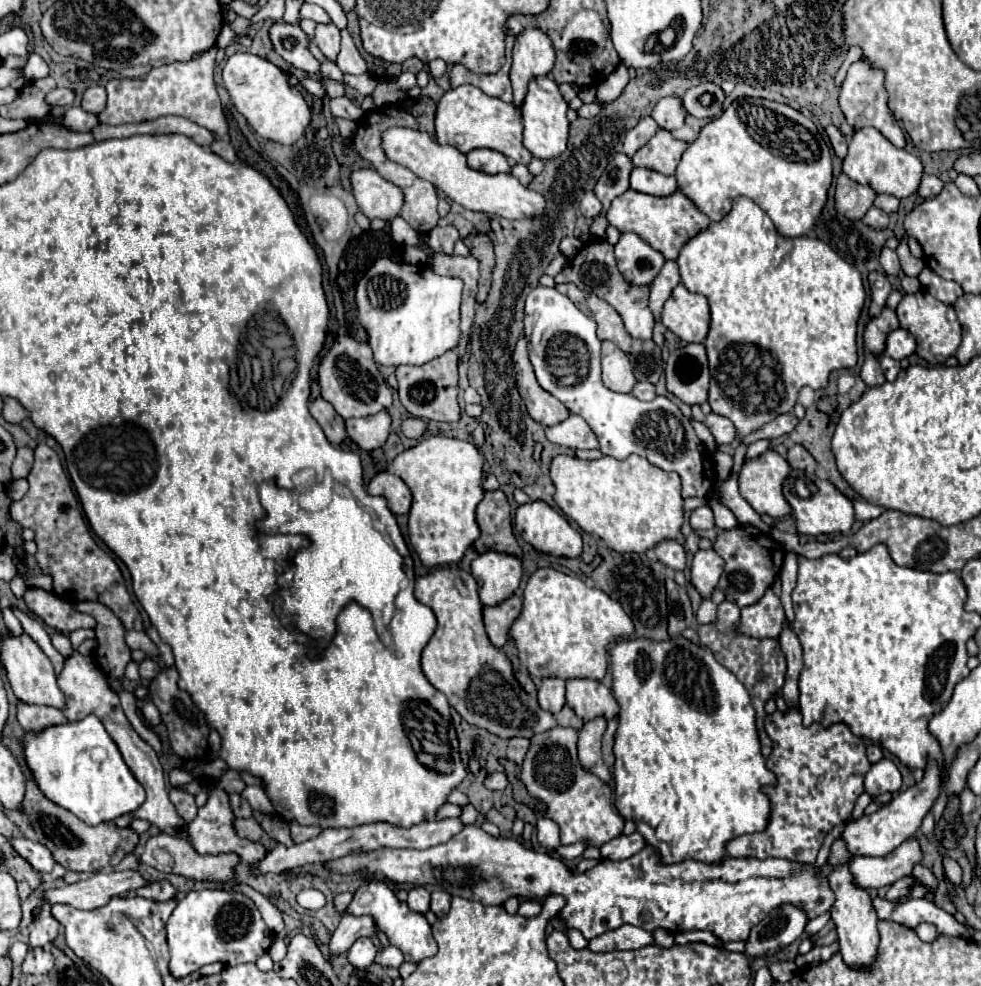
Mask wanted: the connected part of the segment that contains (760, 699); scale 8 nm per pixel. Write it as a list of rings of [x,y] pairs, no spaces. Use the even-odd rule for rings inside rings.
[[[723,601],[717,607],[717,619],[713,623],[705,625],[697,625],[697,633],[699,633],[699,645],[707,647],[713,651],[715,659],[719,659],[719,663],[723,663],[729,671],[735,673],[735,677],[745,685],[745,689],[751,695],[755,713],[757,713],[757,731],[759,731],[759,739],[761,739],[761,753],[765,757],[769,757],[771,753],[771,739],[765,733],[763,721],[765,721],[765,703],[769,699],[773,699],[785,681],[785,655],[781,653],[779,641],[777,639],[755,639],[739,633],[739,607],[735,603]]]

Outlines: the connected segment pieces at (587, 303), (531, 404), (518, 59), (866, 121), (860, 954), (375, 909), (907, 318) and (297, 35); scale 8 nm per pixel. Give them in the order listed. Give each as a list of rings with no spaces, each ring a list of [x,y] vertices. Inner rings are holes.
[[[565,283],[565,285],[555,285],[555,289],[563,295],[567,295],[585,315],[589,315],[595,323],[597,323],[597,337],[601,341],[611,341],[615,343],[621,351],[625,351],[627,355],[631,353],[631,345],[635,343],[633,337],[625,331],[623,321],[619,317],[619,313],[603,299],[599,299],[597,295],[587,295],[585,291],[579,291],[573,283]]]
[[[525,337],[519,339],[519,343],[513,351],[513,363],[515,363],[517,389],[519,389],[523,403],[527,405],[529,415],[543,427],[551,427],[551,425],[557,425],[563,419],[567,419],[569,417],[567,407],[563,407],[563,403],[559,403],[559,399],[555,399],[551,393],[547,393],[539,387],[533,367],[527,357]]]
[[[527,27],[515,37],[511,83],[515,105],[521,107],[527,83],[535,75],[547,75],[555,63],[555,49],[551,39],[539,27]]]
[[[861,57],[857,63],[853,63],[847,69],[847,77],[841,83],[841,91],[839,91],[839,105],[841,111],[847,119],[847,123],[853,129],[863,129],[863,127],[875,127],[877,131],[881,131],[895,147],[905,147],[905,135],[903,129],[899,127],[899,123],[895,121],[895,117],[891,115],[889,107],[887,107],[887,89],[885,89],[885,71],[877,69],[869,59]]]
[[[837,839],[829,853],[829,863],[835,867],[835,871],[829,875],[829,883],[833,893],[837,895],[835,905],[831,907],[831,921],[837,929],[837,941],[839,941],[839,953],[843,957],[843,963],[851,969],[869,969],[875,963],[877,957],[877,945],[879,945],[879,933],[877,933],[877,913],[871,905],[871,897],[861,887],[855,887],[851,873],[847,871],[847,863],[853,859],[853,855],[847,851],[845,843]]]
[[[371,881],[369,885],[361,887],[355,895],[353,895],[353,901],[351,905],[347,907],[349,913],[353,915],[373,915],[375,923],[377,923],[377,929],[387,933],[389,937],[389,943],[399,947],[405,955],[405,961],[413,961],[413,963],[419,963],[427,957],[433,957],[437,953],[437,943],[431,935],[431,925],[427,923],[425,915],[421,913],[411,913],[407,909],[407,903],[401,903],[397,901],[395,893],[385,885],[385,883],[377,883],[377,881]]]
[[[919,291],[913,295],[903,295],[903,301],[897,307],[897,317],[901,327],[915,335],[917,355],[927,363],[943,365],[947,357],[955,355],[961,339],[961,327],[951,305],[945,305],[939,299],[933,299],[927,291]]]
[[[273,23],[269,27],[269,39],[273,49],[293,67],[307,71],[309,75],[319,75],[319,61],[307,49],[307,35],[297,25]]]

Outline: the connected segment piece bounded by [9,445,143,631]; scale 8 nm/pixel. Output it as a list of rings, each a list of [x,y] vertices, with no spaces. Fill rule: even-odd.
[[[37,445],[35,465],[27,481],[31,485],[29,491],[25,493],[23,499],[11,503],[9,513],[13,521],[35,531],[35,543],[37,543],[35,561],[45,575],[51,575],[53,593],[69,603],[99,601],[111,607],[115,615],[119,615],[125,629],[143,631],[141,613],[137,611],[135,603],[129,597],[123,575],[117,563],[113,561],[113,557],[103,549],[99,549],[99,545],[91,537],[91,531],[83,519],[77,497],[73,493],[71,481],[65,475],[61,461],[53,449],[49,449],[47,445]]]

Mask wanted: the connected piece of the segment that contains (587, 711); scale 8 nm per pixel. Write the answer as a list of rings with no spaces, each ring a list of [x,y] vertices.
[[[567,679],[567,705],[583,721],[591,721],[599,715],[609,721],[619,713],[619,705],[611,689],[593,679]]]

